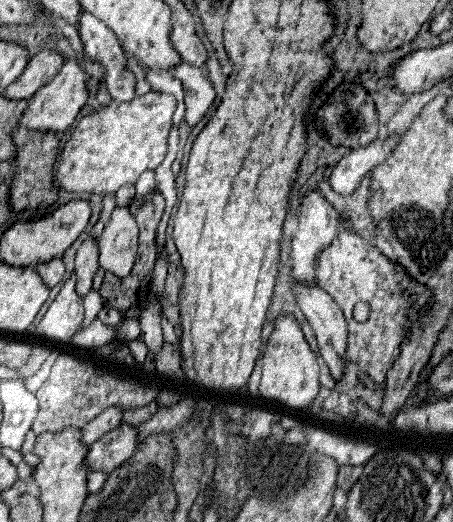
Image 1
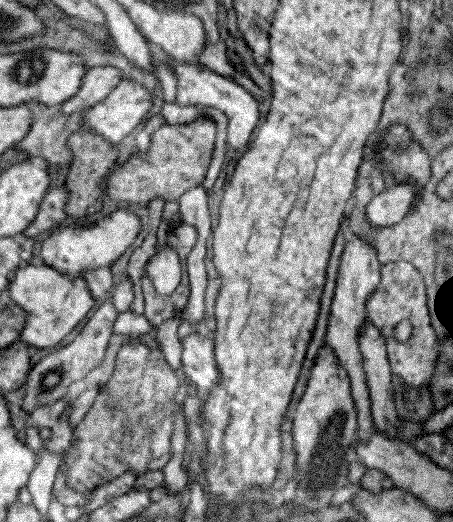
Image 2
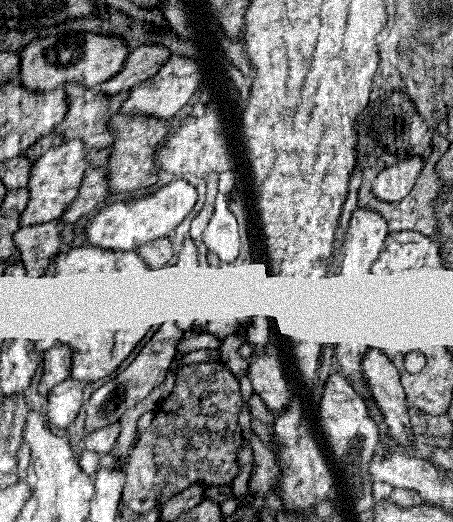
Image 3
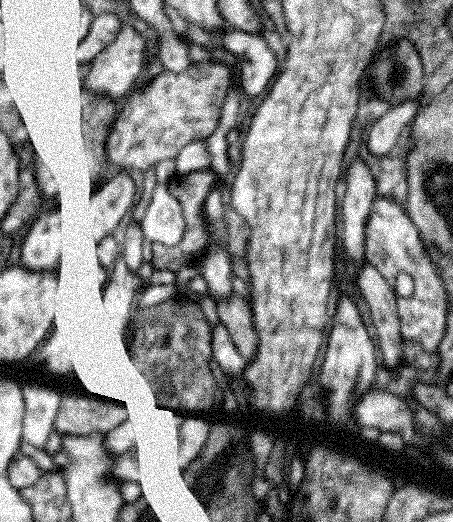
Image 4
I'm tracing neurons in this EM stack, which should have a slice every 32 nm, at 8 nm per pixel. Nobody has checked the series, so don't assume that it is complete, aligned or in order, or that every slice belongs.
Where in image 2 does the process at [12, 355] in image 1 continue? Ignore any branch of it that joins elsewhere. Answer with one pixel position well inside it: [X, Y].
[45, 417]

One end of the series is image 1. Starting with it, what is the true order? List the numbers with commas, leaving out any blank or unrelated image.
1, 4, 3, 2

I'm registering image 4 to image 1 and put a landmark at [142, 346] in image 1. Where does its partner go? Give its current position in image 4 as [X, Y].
[211, 300]

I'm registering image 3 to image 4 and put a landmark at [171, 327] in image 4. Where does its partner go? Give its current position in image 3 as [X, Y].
[207, 390]

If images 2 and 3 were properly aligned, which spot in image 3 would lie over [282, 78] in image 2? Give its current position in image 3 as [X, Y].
[261, 56]

